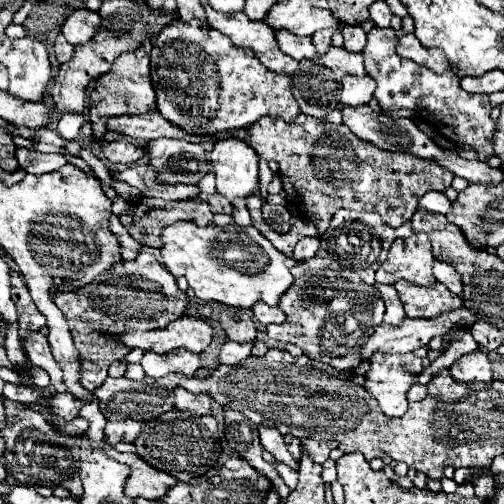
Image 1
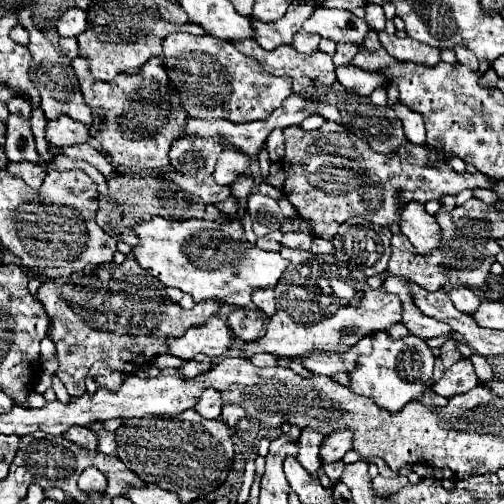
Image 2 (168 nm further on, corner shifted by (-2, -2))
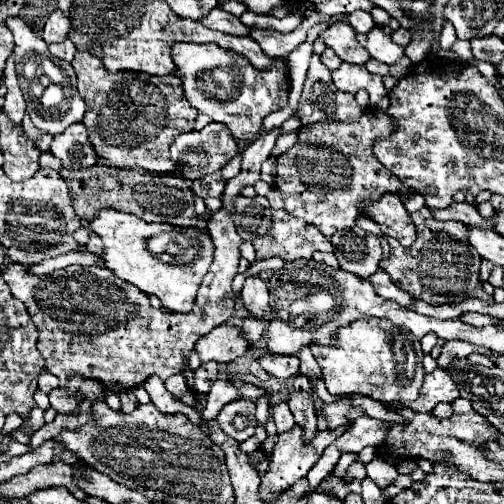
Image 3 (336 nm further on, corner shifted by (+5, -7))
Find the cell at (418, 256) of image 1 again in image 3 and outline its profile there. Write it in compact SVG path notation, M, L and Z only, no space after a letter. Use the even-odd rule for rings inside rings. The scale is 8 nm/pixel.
M426 207L412 213L410 219L416 227L416 241L410 247L390 241L390 257L380 261L380 269L384 269L400 289L430 305L462 303L470 297L492 305L494 299L482 289L480 281L482 259L476 255L476 251L472 251L472 247L468 247L468 241L464 239L464 225L456 221L442 221L440 231L440 223L432 219L430 209Z

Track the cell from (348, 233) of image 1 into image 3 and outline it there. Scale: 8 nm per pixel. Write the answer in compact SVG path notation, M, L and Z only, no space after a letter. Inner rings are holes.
M354 225L332 235L332 245L336 247L334 255L340 263L340 269L350 271L360 277L368 277L378 269L382 257L382 247L376 235Z

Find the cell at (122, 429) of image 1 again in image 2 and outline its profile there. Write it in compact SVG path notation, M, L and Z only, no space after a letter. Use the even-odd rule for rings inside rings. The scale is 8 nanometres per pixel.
M75 426L75 428L67 430L65 436L67 436L71 442L75 442L75 444L79 444L79 446L83 446L83 448L89 448L89 450L97 450L97 446L99 446L99 436L97 436L97 432L93 432L91 428L85 428L85 426Z

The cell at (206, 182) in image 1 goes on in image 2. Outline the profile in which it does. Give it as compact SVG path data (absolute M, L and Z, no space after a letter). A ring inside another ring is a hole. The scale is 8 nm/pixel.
M230 148L219 155L213 178L217 184L233 184L233 180L249 168L249 158L242 152Z

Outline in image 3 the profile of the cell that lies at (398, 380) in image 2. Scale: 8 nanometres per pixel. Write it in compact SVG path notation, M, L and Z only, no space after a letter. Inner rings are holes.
M364 319L336 329L332 339L334 343L328 347L320 343L310 345L330 395L364 395L384 405L416 399L420 383L424 381L424 353L412 333L394 327L388 319Z

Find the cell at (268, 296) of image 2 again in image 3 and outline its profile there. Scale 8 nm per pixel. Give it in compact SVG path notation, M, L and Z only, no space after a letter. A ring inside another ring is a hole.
M258 275L256 277L246 277L240 297L242 297L244 307L252 315L256 315L260 319L268 317L268 311L270 311L268 309L268 287L266 287L266 283Z

